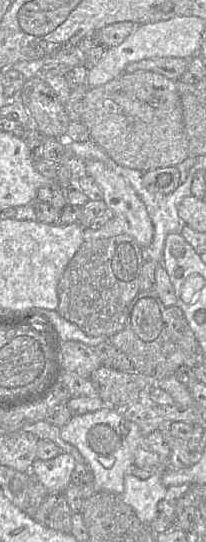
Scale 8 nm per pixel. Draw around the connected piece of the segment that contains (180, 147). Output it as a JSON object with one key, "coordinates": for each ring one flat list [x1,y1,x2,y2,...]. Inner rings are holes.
{"coordinates":[[151,71,122,73,98,87,91,87,80,104,80,119,90,131,90,139,118,165,147,172,162,167,176,167,190,156,183,107,177,81]]}

